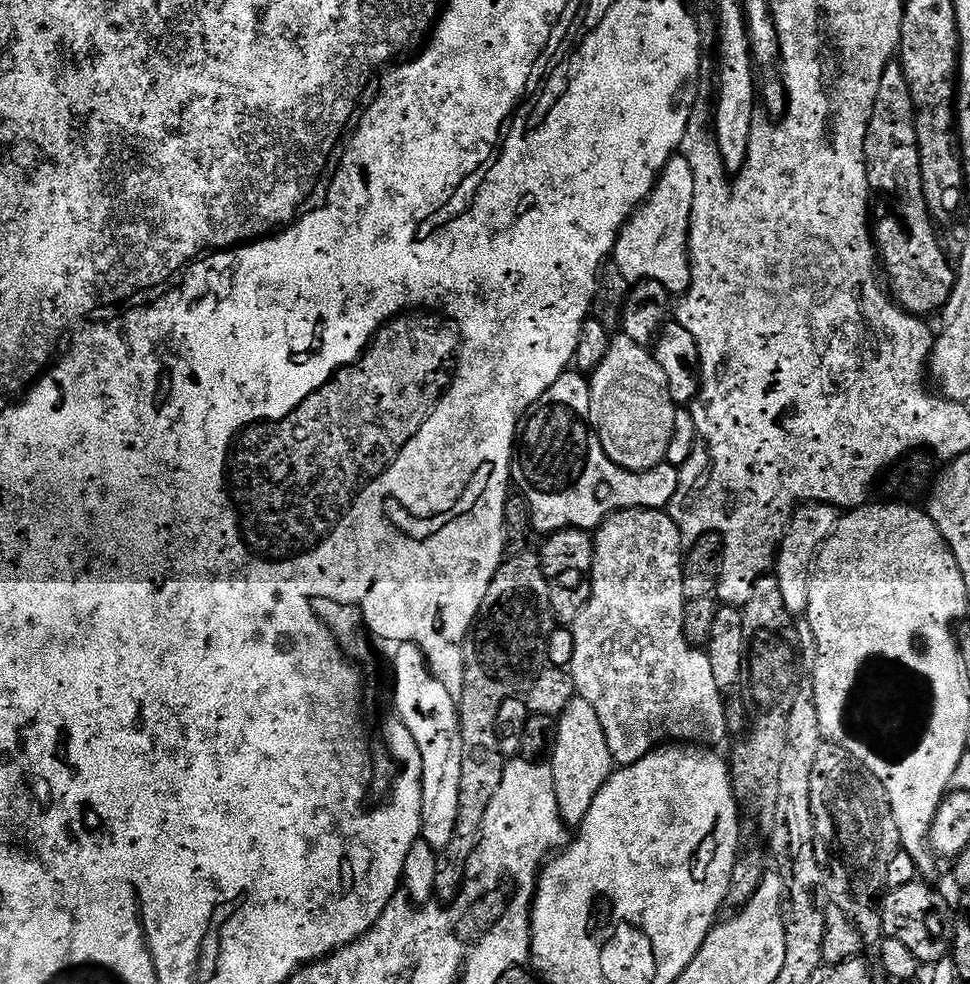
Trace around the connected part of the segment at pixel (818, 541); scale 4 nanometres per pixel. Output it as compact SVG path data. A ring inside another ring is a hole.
M809 503L807 506L797 507L790 517L790 523L774 561L774 575L778 587L782 589L786 610L794 618L803 617L807 613L816 557L820 555L823 544L832 537L832 531L838 526L841 515L841 509L835 504Z

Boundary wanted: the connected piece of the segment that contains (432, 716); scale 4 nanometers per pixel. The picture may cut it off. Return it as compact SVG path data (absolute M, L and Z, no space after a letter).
M400 656L396 660L394 703L400 721L410 730L410 738L418 742L422 754L422 822L420 839L437 854L450 846L454 826L458 826L458 790L462 790L462 726L457 697L442 686L427 666L423 656Z

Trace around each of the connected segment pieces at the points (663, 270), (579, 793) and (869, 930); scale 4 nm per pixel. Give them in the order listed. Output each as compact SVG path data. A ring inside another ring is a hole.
M682 154L668 161L660 172L648 199L633 212L620 229L614 249L614 262L629 282L658 282L669 294L683 294L692 285L688 263L688 227L694 206L694 170Z
M576 695L570 706L566 706L564 713L557 719L556 744L550 753L550 767L560 816L569 829L579 829L594 798L598 798L598 790L606 786L614 771L614 761L610 746L606 746L602 722L598 722L594 706L590 706L590 702L586 702L581 696Z
M826 742L818 750L814 774L810 774L810 806L814 814L816 861L824 875L823 895L832 899L829 900L831 907L842 910L856 923L865 949L879 949L881 940L885 939L878 905L886 888L886 870L890 870L894 854L902 850L898 822L894 822L890 798L876 774L866 770L866 766L862 766L862 762L858 762L850 750L842 750L842 746Z

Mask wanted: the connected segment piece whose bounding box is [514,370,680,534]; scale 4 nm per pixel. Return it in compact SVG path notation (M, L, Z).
M569 370L563 372L558 378L558 382L554 382L554 386L550 386L550 390L546 390L542 394L542 398L538 398L538 402L533 404L527 413L526 419L522 424L522 431L518 436L518 455L514 460L514 484L518 487L519 495L530 506L532 511L532 526L537 533L551 534L561 532L567 528L582 528L585 530L595 530L616 512L624 512L628 508L659 508L667 509L668 504L674 498L674 494L678 490L678 482L680 481L680 468L675 464L663 463L657 468L651 468L645 472L631 472L625 468L618 467L614 462L610 462L610 458L606 458L606 450L602 450L602 442L597 438L595 432L592 431L592 425L589 424L590 418L590 383L579 371Z

